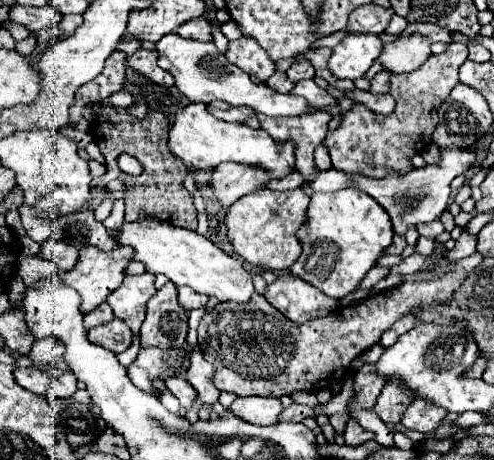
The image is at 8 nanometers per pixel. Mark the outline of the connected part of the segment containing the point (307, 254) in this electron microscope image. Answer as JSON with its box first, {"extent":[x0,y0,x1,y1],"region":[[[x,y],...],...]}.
{"extent":[290,188,394,300],"region":[[[350,188],[330,194],[314,192],[306,210],[306,222],[296,234],[302,244],[302,256],[290,268],[292,274],[316,286],[326,296],[340,300],[354,292],[366,272],[386,254],[394,230],[386,210],[382,210],[374,198],[366,196],[362,190]]]}

